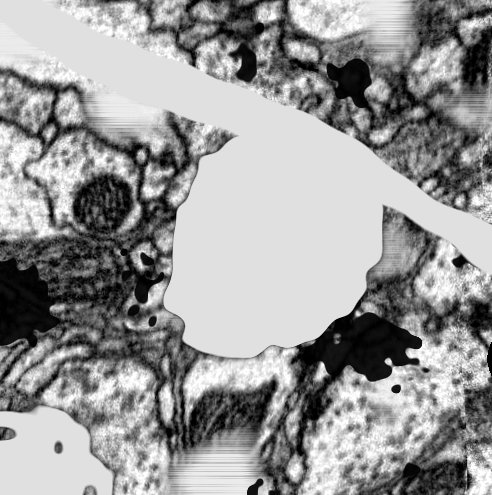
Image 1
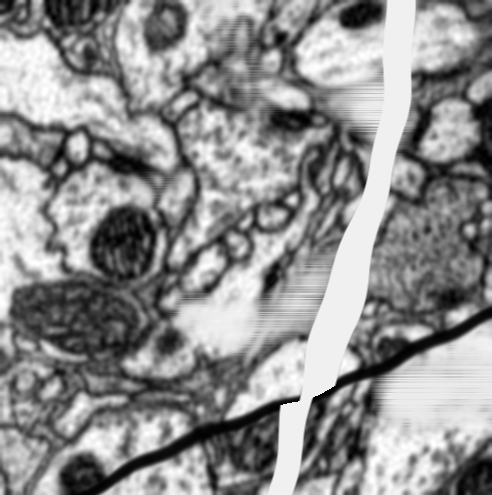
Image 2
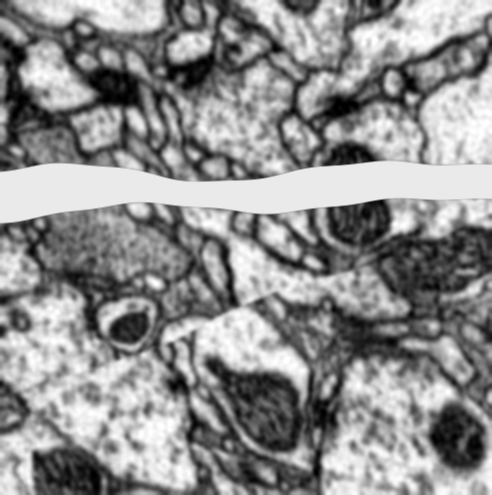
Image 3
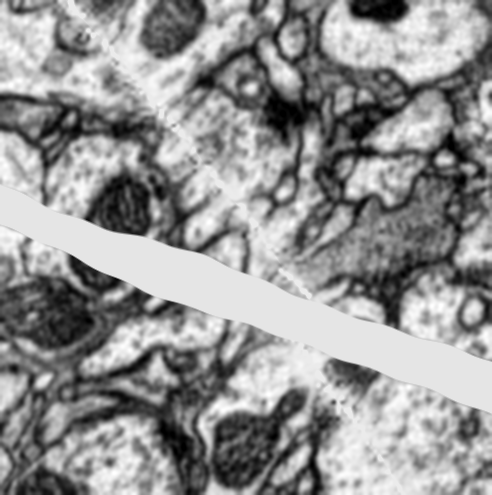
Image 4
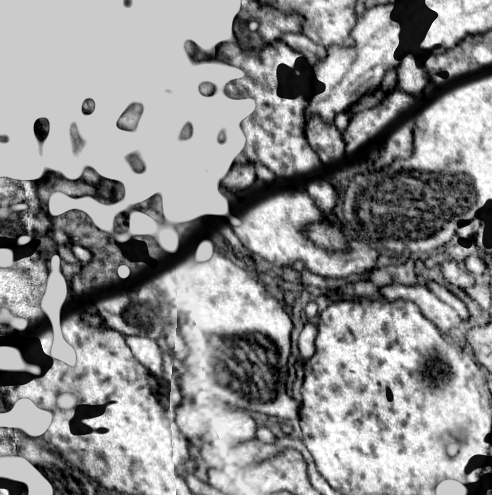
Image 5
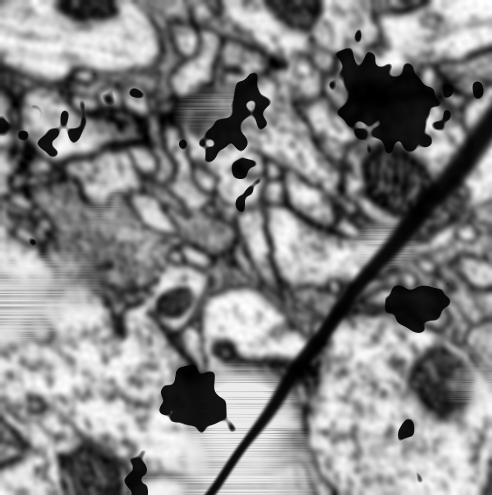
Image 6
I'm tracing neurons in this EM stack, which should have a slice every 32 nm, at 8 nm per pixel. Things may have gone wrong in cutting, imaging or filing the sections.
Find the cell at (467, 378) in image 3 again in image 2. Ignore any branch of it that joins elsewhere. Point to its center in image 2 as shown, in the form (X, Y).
(69, 424)

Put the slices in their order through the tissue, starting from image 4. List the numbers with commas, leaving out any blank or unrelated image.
4, 6, 3, 2, 5, 1

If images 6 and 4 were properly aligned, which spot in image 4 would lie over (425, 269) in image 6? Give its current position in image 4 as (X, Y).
(48, 381)

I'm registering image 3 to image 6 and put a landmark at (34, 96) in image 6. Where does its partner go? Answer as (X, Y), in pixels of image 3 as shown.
(36, 47)

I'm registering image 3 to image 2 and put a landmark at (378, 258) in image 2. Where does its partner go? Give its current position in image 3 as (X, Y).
(138, 236)

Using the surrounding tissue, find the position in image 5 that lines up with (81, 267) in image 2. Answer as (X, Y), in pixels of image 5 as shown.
(400, 155)

